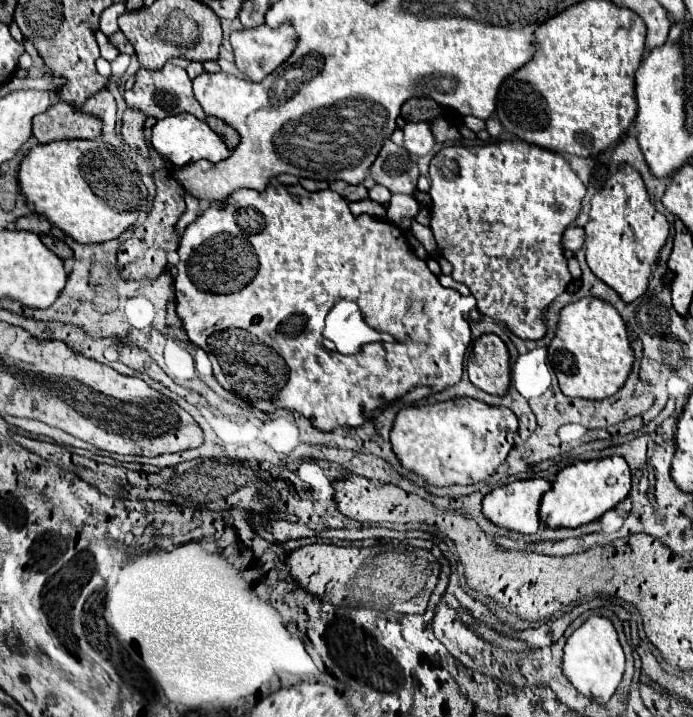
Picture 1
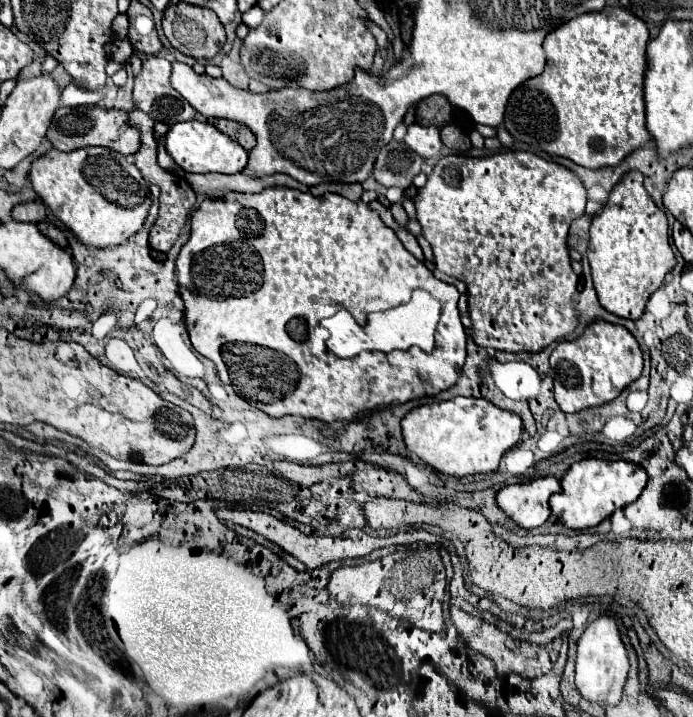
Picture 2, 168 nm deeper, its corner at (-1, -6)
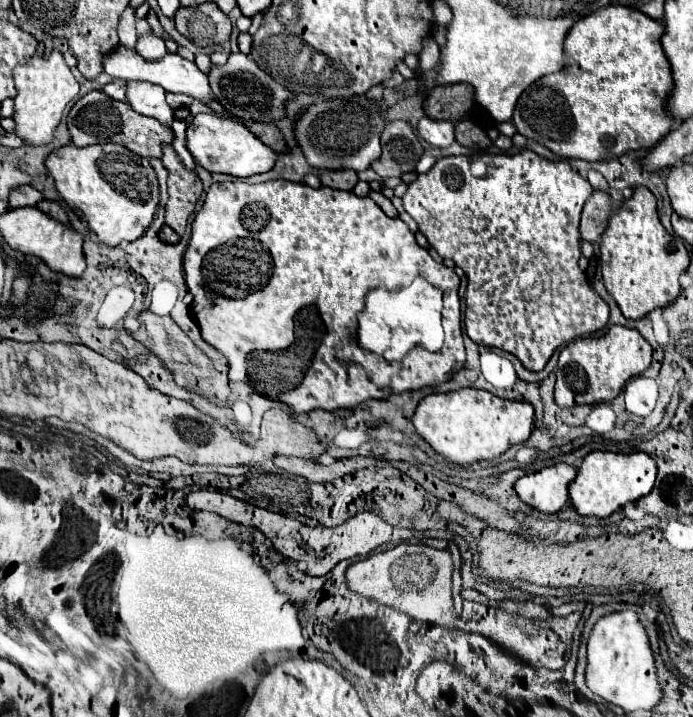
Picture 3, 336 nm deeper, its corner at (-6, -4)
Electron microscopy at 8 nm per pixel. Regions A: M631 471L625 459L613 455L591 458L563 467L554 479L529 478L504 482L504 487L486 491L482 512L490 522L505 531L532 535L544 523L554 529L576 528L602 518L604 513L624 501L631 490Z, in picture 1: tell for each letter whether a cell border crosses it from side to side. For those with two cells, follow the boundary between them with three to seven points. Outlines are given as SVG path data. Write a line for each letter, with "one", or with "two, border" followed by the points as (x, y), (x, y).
A: two, border (552, 479), (550, 482), (551, 487), (540, 499), (538, 517), (542, 522)

